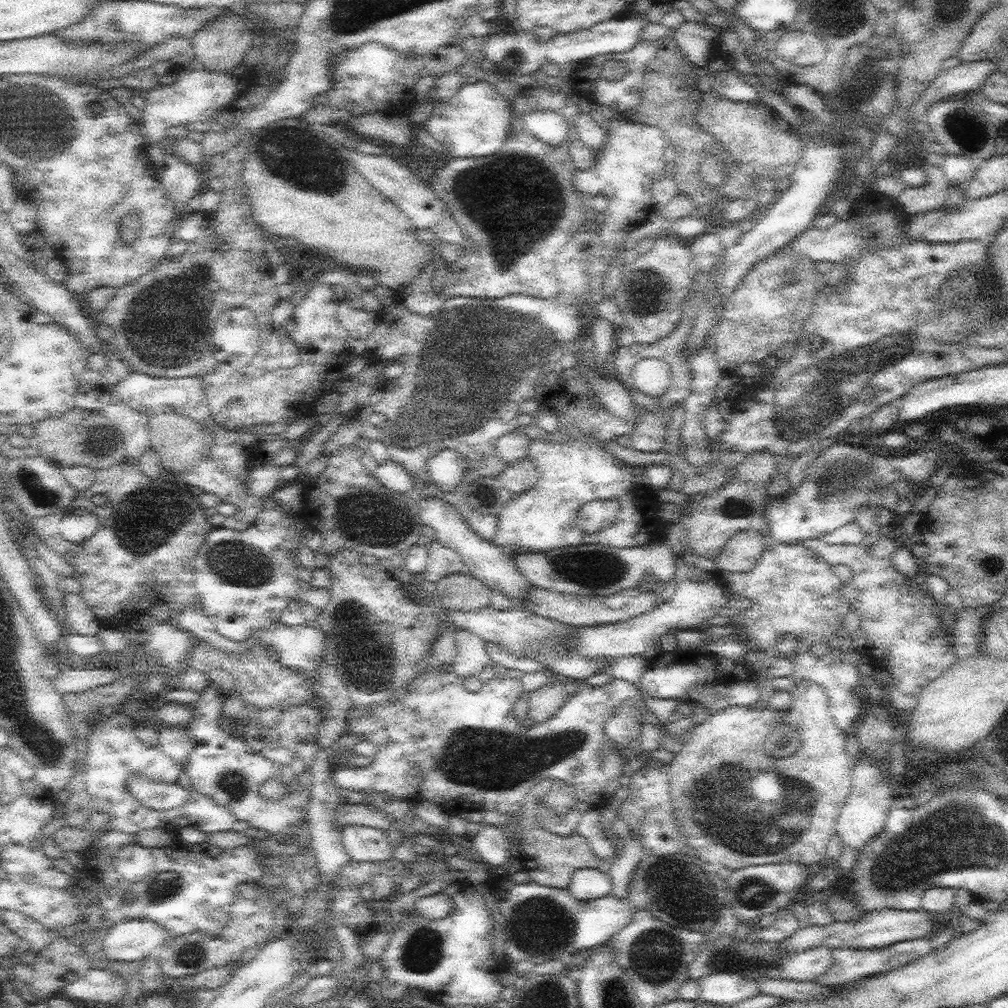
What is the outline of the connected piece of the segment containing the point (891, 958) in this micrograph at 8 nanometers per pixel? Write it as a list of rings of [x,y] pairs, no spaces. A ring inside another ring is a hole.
[[[925,936],[924,938],[905,940],[904,942],[896,942],[896,944],[890,946],[874,947],[871,949],[859,949],[854,947],[831,949],[833,952],[833,963],[824,974],[815,978],[814,981],[835,987],[837,984],[847,984],[852,981],[858,981],[866,976],[878,974],[879,972],[890,972],[899,966],[904,966],[909,962],[924,958],[927,953],[932,950],[930,947],[931,937],[932,936]]]

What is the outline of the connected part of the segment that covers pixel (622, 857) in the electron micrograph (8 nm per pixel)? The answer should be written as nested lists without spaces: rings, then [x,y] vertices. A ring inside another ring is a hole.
[[[629,835],[623,840],[624,847],[622,852],[616,856],[609,868],[612,879],[612,893],[620,900],[628,900],[628,888],[633,872],[638,864],[646,856],[642,841],[634,835]]]

